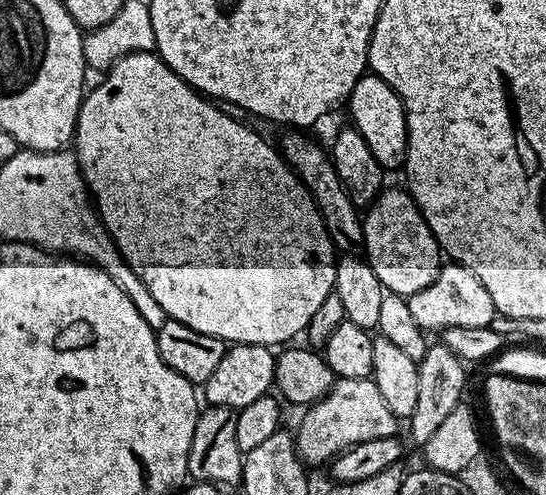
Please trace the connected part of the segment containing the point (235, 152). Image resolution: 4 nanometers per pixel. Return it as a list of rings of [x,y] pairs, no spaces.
[[[137,51],[127,54],[116,60],[100,78],[103,79],[92,90],[90,87],[84,93],[79,106],[74,137],[74,141],[79,142],[79,150],[76,149],[74,155],[87,189],[93,195],[93,205],[99,211],[99,219],[103,221],[104,228],[117,244],[129,268],[133,268],[141,284],[149,288],[153,300],[165,308],[170,321],[185,324],[193,328],[193,332],[205,332],[205,336],[217,336],[228,344],[240,342],[279,348],[290,343],[287,342],[290,338],[298,334],[300,337],[306,331],[309,320],[313,320],[317,308],[321,308],[325,296],[332,294],[335,289],[337,251],[310,192],[291,169],[290,163],[284,161],[280,151],[275,146],[271,147],[257,131],[250,130],[233,115],[218,110],[223,108],[181,80],[181,76],[173,73],[158,53]]]

